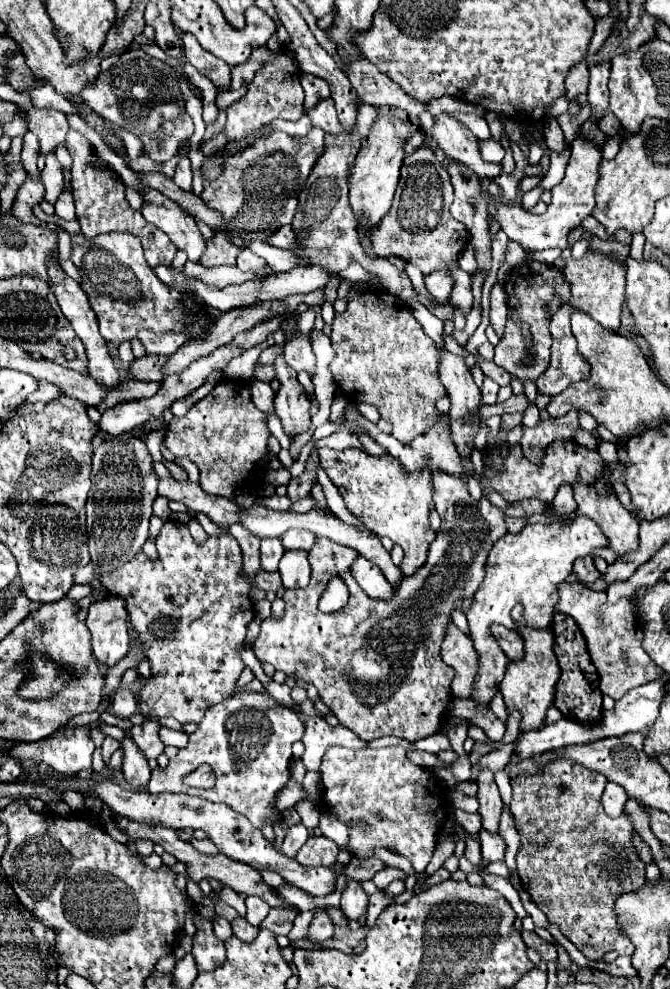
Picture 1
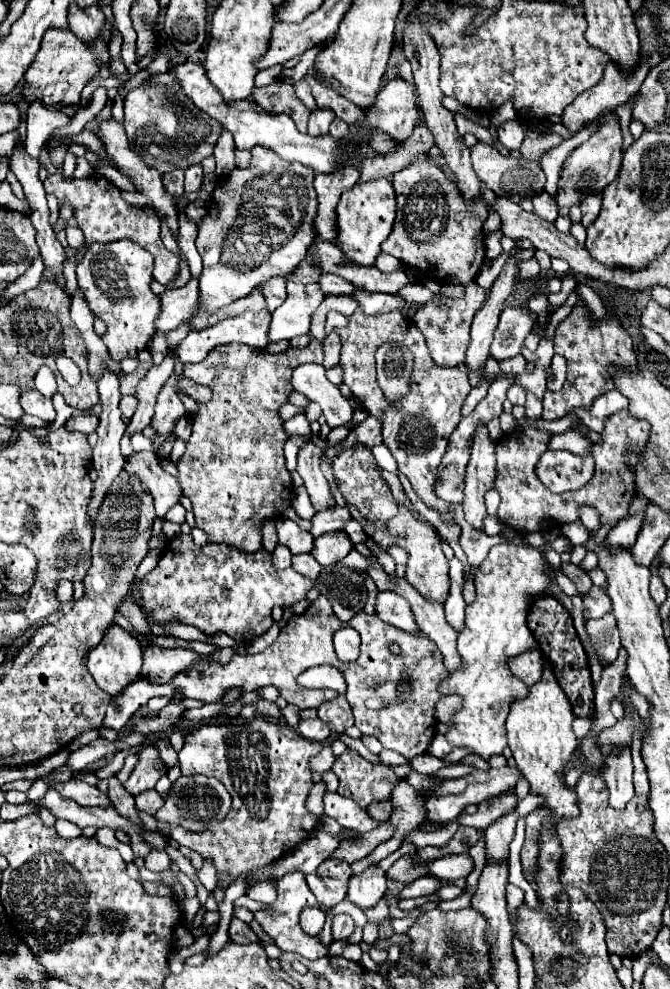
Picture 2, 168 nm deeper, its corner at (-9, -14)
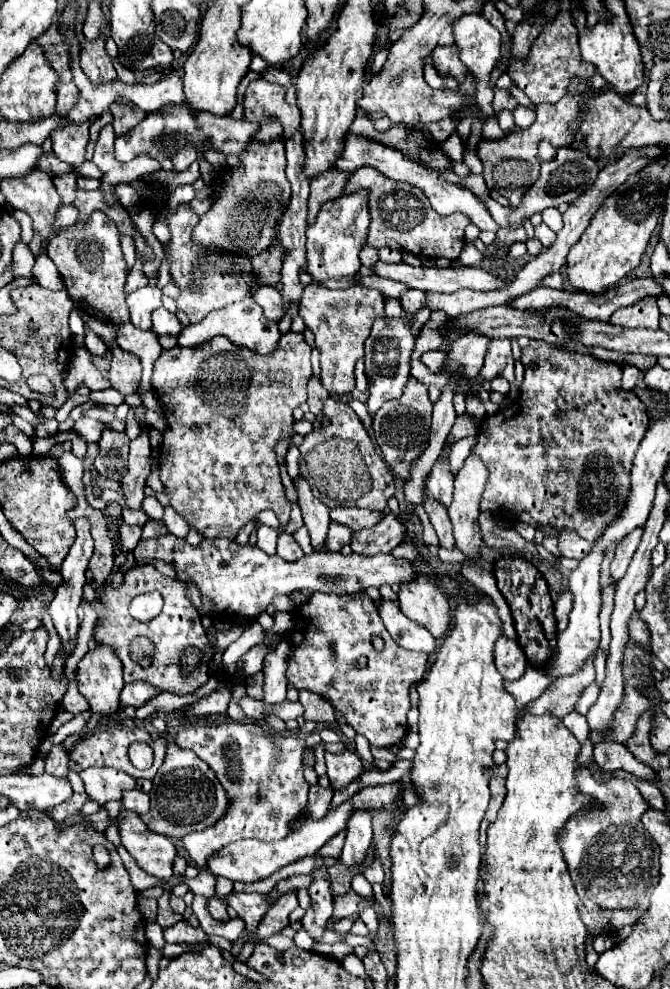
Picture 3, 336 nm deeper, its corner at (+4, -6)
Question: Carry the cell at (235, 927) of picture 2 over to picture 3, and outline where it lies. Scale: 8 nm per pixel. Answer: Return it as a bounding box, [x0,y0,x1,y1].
[208,896,228,920]

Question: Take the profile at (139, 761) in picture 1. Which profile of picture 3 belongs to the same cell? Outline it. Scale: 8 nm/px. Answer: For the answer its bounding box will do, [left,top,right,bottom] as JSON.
[122,790,150,814]

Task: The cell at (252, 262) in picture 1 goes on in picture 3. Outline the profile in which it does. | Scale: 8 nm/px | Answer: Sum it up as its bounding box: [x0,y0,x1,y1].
[254,286,286,322]

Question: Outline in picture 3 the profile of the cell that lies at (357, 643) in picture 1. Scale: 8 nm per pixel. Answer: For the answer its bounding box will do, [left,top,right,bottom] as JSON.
[288,592,428,746]

